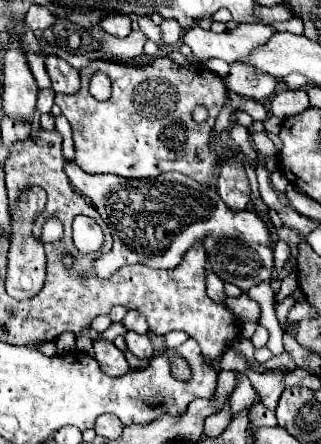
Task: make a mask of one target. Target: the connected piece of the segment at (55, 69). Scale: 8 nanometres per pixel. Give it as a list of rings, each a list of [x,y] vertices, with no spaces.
[[[45,55],[45,67],[51,79],[55,93],[77,93],[79,89],[79,71],[73,69],[67,61],[57,55]]]

